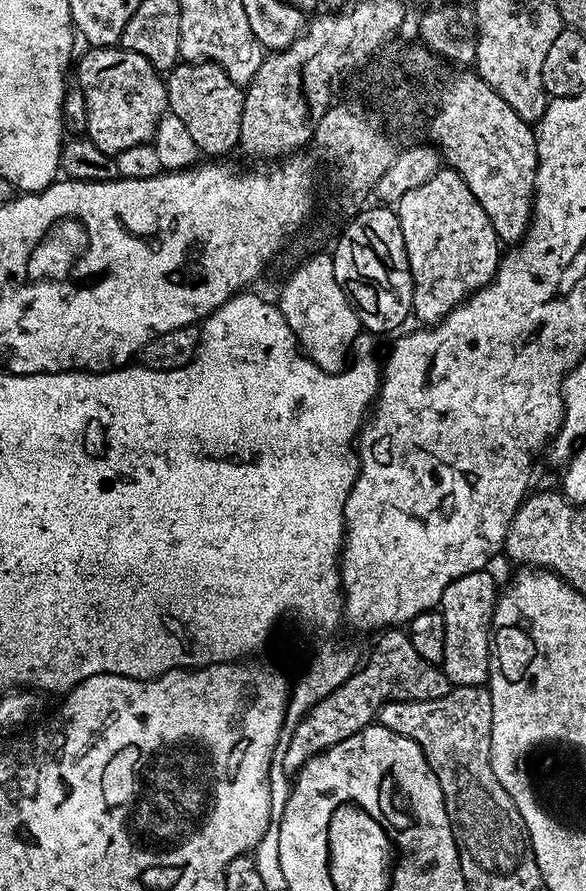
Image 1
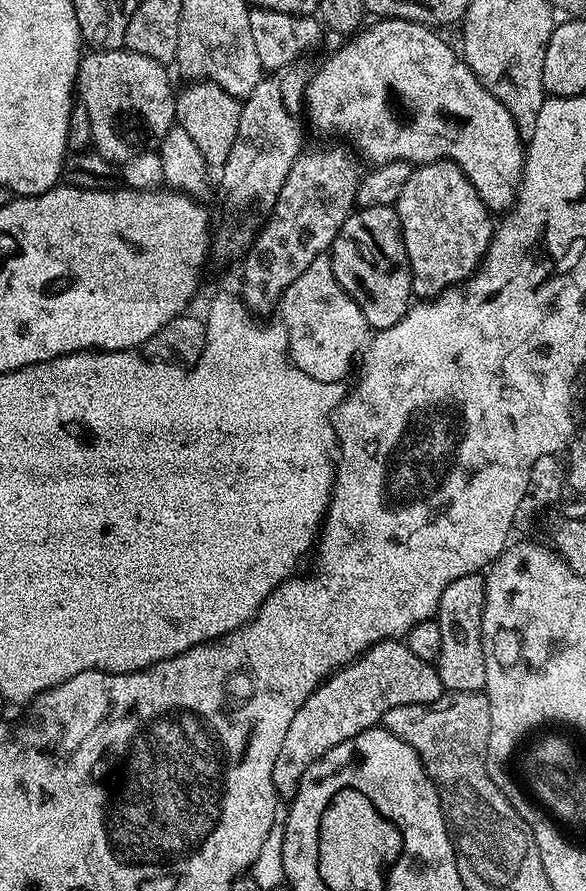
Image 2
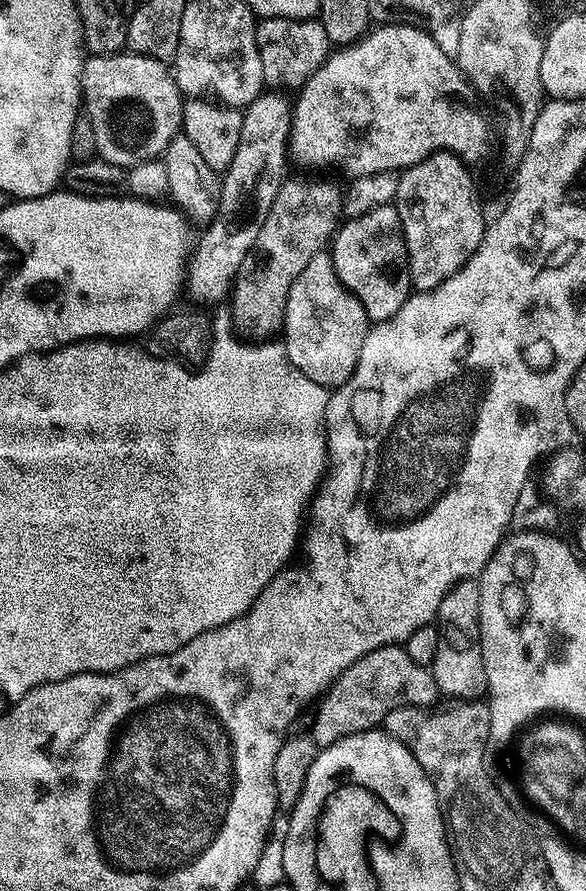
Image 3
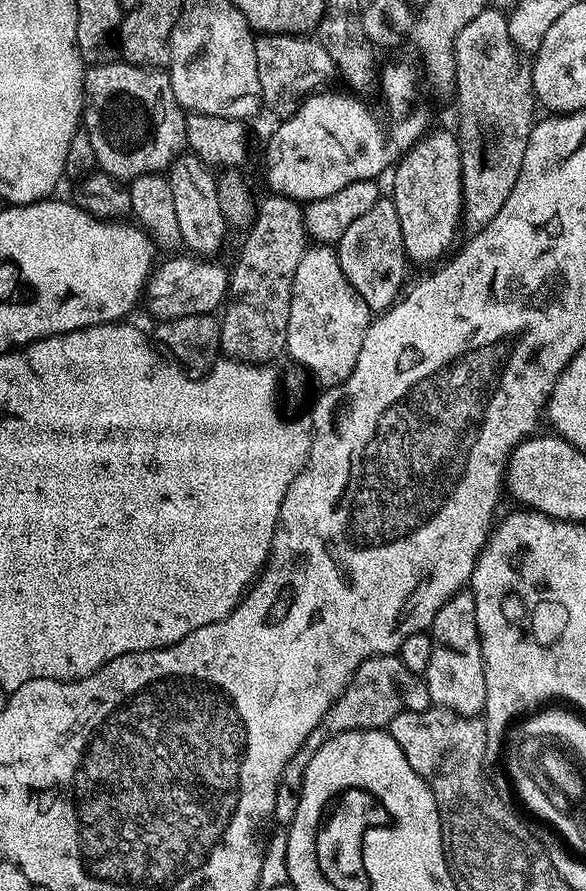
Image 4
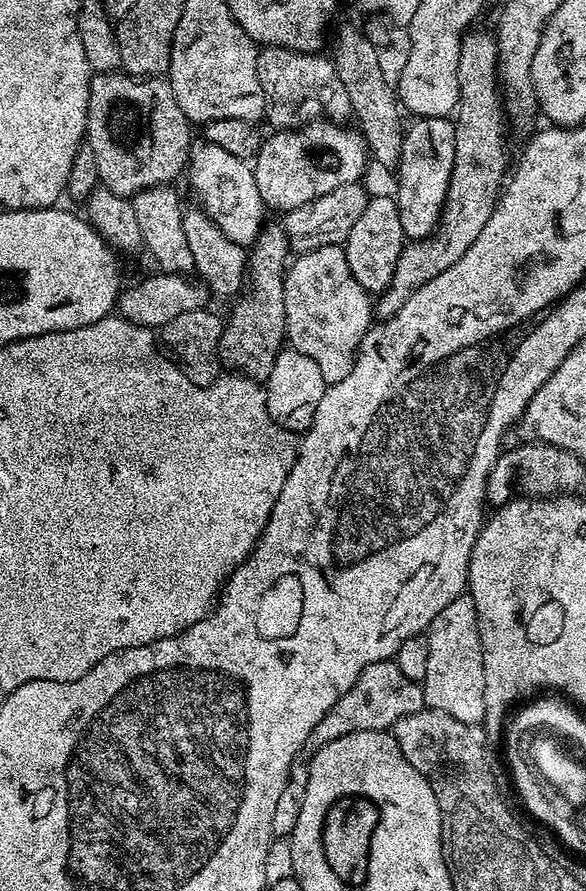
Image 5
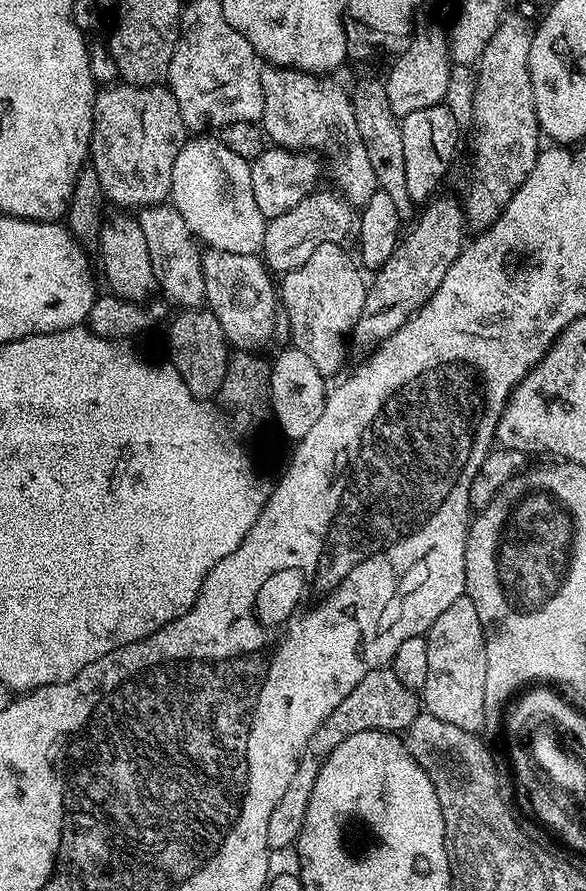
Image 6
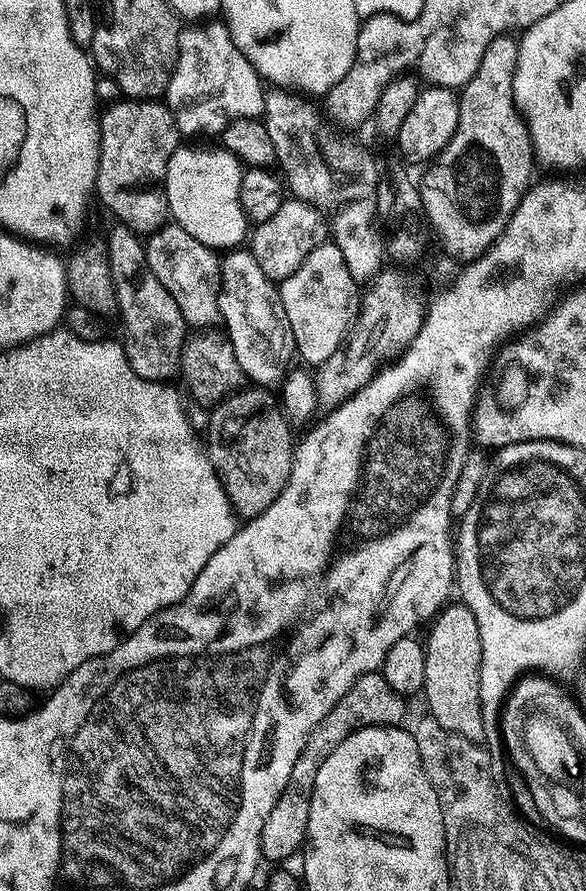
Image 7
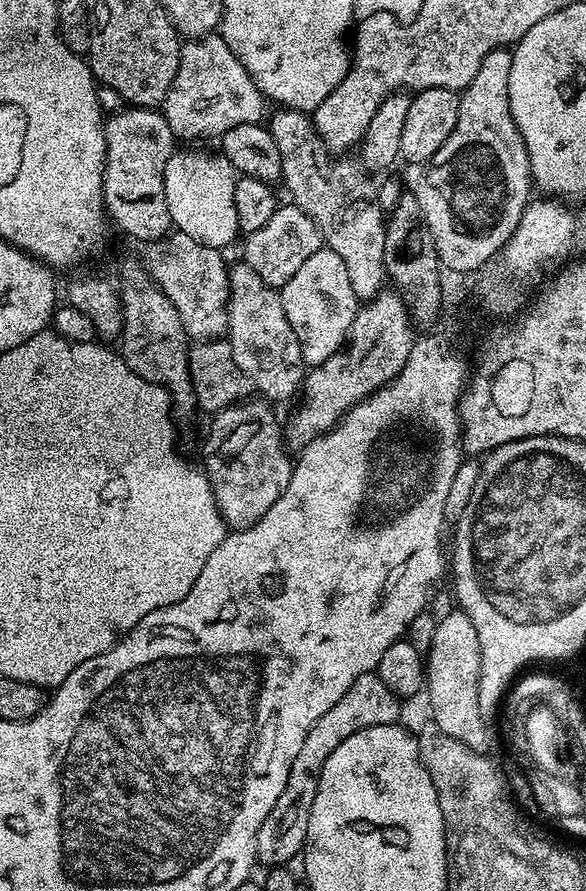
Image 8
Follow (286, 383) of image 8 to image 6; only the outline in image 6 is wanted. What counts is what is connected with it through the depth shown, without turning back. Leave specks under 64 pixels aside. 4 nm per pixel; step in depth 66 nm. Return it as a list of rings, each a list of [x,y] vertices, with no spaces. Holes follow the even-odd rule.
[[[208,248],[201,255],[206,282],[204,299],[220,323],[229,345],[246,352],[259,353],[272,340],[278,316],[278,288],[259,255],[226,253]]]

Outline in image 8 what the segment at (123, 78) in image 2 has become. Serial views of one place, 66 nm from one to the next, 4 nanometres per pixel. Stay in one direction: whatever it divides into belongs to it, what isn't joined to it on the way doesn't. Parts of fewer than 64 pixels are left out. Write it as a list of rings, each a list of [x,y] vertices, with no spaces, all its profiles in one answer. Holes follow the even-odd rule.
[[[135,106],[125,107],[123,110],[109,115],[106,123],[103,125],[104,130],[104,206],[109,217],[116,219],[116,224],[128,236],[133,236],[136,240],[144,240],[143,242],[151,242],[161,240],[163,236],[167,236],[173,227],[170,211],[167,209],[166,194],[163,192],[163,171],[166,170],[167,160],[174,153],[174,137],[170,126],[166,122],[163,111],[155,108],[137,108]]]

